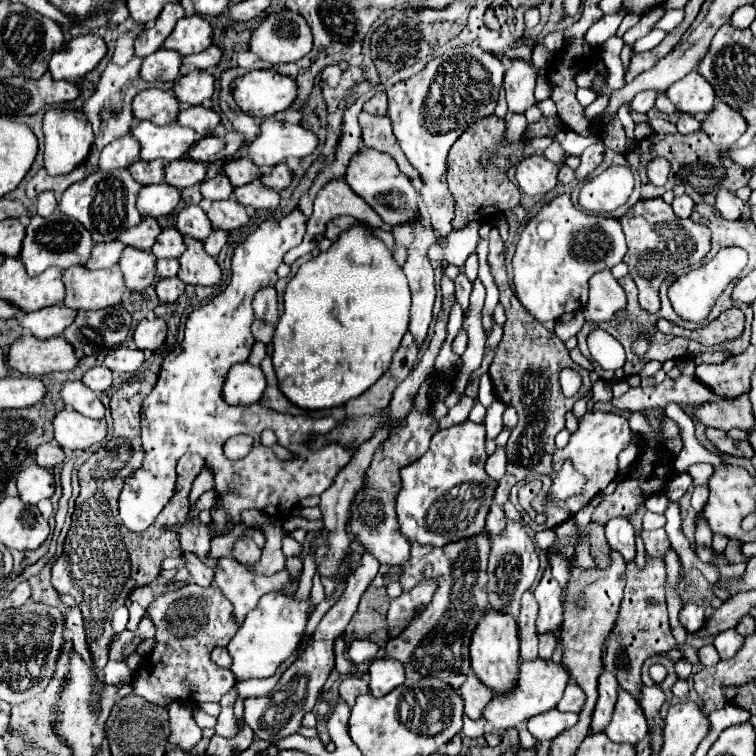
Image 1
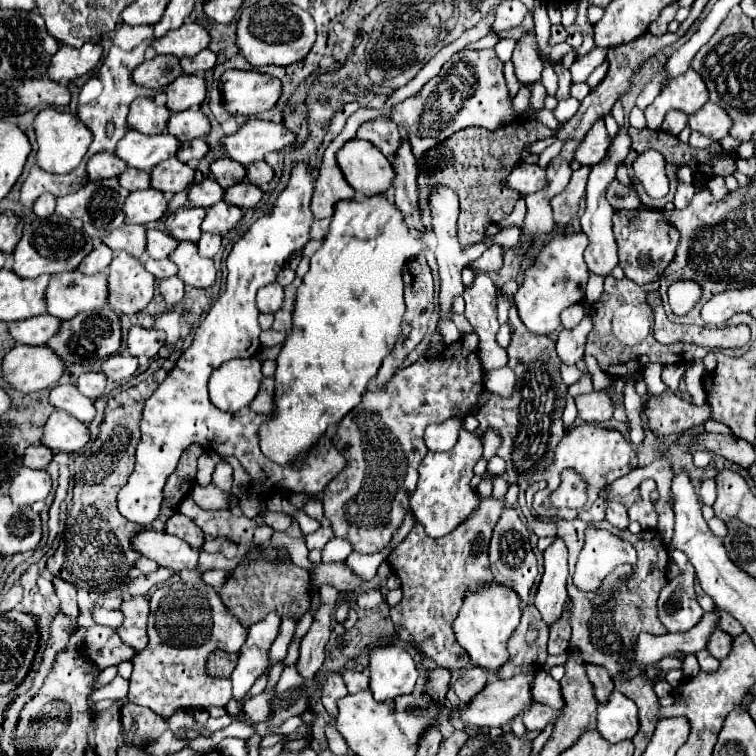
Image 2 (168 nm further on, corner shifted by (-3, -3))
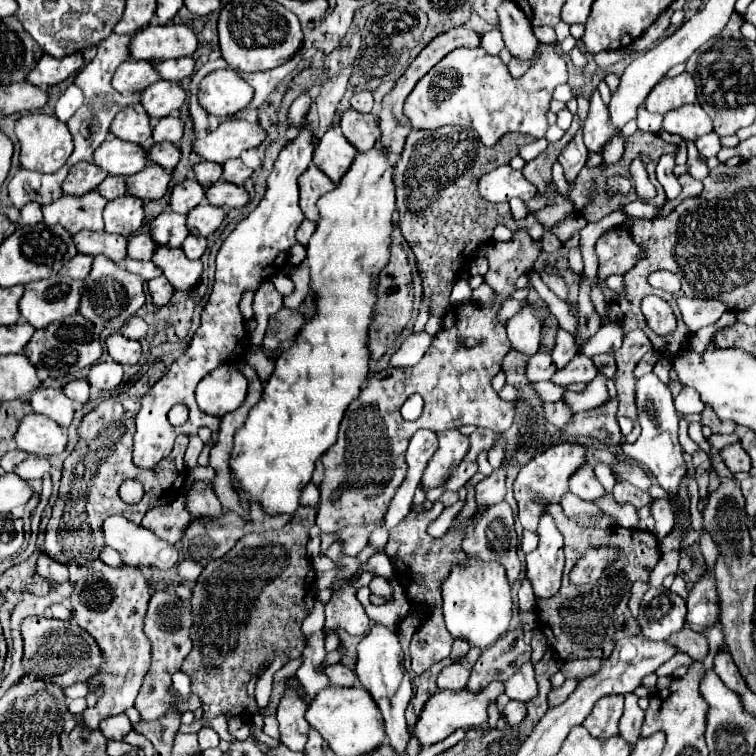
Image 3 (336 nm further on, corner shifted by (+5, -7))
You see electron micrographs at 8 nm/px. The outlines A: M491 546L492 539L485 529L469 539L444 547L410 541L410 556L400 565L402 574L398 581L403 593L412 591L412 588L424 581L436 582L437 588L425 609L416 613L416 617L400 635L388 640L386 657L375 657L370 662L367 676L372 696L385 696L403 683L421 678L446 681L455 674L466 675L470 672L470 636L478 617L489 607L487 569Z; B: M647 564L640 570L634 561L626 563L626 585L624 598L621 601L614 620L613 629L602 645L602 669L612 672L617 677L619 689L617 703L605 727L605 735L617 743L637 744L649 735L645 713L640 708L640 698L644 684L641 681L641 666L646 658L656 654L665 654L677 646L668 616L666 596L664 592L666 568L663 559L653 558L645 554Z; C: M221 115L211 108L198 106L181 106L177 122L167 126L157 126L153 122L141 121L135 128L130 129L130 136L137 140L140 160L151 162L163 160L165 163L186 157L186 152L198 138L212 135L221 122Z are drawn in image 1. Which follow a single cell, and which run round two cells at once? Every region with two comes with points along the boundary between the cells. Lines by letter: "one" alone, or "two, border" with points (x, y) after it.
A: two, border (386, 657), (398, 659), (403, 664), (407, 681)
B: two, border (619, 688), (624, 689), (639, 703)
C: two, border (176, 123), (190, 127), (199, 137)

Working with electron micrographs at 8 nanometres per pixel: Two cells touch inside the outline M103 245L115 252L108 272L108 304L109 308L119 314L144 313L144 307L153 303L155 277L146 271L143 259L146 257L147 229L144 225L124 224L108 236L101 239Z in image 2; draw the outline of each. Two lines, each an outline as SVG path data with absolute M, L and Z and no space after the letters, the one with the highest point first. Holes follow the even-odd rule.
M124 224L101 239L103 245L114 252L125 251L133 257L146 257L147 229L144 225Z
M115 252L109 264L107 306L119 314L144 313L154 301L154 285L155 277L146 271L143 259Z

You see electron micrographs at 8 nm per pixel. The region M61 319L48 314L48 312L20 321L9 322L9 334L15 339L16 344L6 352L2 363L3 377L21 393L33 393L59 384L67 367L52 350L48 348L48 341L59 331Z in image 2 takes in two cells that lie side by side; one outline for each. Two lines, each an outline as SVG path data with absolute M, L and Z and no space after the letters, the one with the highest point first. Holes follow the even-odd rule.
M48 312L20 321L9 322L9 334L24 346L44 346L59 331L61 319Z
M16 343L5 353L2 371L3 377L21 393L33 393L59 384L67 367L48 345L24 346Z

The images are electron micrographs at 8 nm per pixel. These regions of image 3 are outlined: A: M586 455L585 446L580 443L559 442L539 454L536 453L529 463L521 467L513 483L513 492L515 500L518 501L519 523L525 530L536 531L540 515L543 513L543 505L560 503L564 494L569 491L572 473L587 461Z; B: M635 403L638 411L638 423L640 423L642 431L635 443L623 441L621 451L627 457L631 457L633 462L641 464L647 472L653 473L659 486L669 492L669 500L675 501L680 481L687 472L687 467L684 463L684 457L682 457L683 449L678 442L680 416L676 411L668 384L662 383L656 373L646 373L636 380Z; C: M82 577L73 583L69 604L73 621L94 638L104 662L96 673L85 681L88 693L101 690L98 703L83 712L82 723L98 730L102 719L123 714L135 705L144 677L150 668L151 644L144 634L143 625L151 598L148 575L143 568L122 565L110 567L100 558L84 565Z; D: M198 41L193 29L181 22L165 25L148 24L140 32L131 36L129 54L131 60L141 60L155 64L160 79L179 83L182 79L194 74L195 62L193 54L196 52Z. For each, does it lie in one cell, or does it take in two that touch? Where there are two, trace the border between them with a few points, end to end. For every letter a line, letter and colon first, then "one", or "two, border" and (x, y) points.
A: one
B: one
C: one
D: two, border (192, 56), (186, 55), (170, 58), (155, 64)

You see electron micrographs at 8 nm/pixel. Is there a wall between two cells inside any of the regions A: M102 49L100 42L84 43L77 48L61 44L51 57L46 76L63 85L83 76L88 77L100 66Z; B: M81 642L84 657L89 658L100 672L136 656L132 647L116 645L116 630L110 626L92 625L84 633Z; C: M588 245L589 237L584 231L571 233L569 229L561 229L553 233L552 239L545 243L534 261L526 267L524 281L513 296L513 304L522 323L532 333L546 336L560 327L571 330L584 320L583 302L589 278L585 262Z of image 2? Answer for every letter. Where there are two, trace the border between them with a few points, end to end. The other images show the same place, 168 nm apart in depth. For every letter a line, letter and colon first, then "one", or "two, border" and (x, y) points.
A: one
B: one
C: two, border (582, 304), (574, 303), (560, 314), (561, 326)

